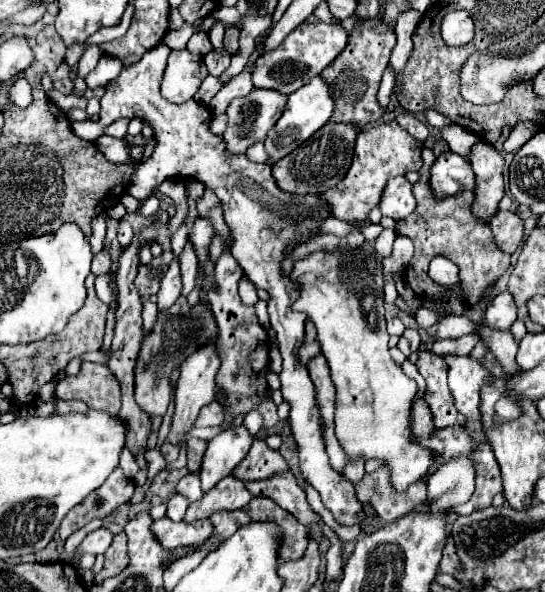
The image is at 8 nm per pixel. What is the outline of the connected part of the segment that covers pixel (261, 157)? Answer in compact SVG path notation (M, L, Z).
M261 142L255 144L255 146L251 146L251 148L247 150L247 158L249 158L249 160L255 160L255 162L269 162L269 154L265 152L265 148L263 148Z

